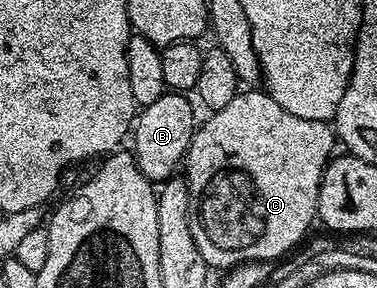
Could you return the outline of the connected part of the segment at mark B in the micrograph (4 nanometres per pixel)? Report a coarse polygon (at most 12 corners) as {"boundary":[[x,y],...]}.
{"boundary":[[167,92],[140,107],[131,153],[143,176],[178,173],[195,133],[193,106]]}

